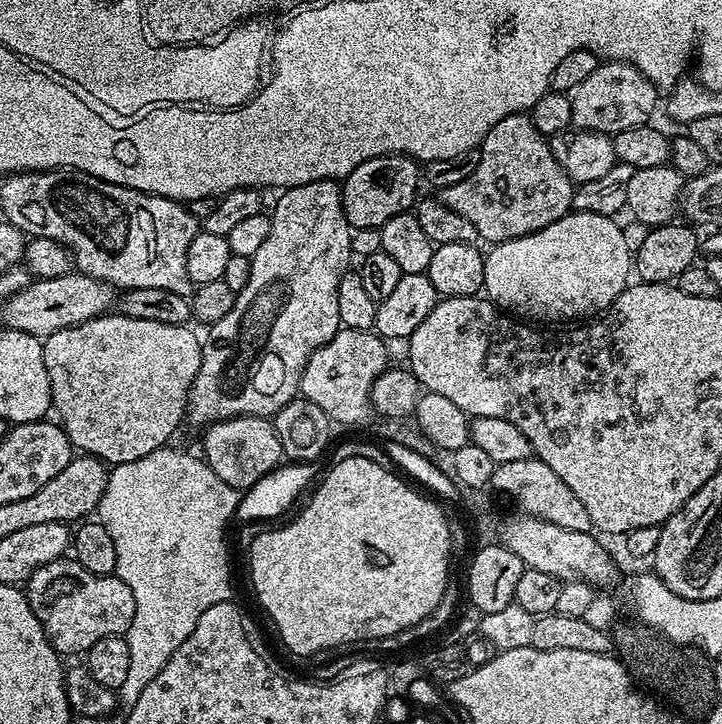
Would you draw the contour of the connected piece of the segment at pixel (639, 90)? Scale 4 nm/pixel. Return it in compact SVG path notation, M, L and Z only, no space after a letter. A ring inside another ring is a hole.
M609 60L597 63L594 74L590 78L578 82L578 86L570 93L572 98L572 128L585 132L607 132L615 134L622 130L640 128L647 125L656 108L656 86L632 64L626 60Z

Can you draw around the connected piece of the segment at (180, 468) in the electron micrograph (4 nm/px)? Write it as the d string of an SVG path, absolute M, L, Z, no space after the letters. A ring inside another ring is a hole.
M173 446L155 448L138 462L115 465L108 476L108 486L100 500L98 520L114 538L117 550L115 575L130 586L136 609L130 622L126 639L130 646L130 674L118 689L121 705L138 702L142 690L154 682L154 678L170 662L174 650L190 638L198 626L198 618L223 600L232 600L232 564L228 561L228 540L224 531L237 515L241 493L232 488L199 455L179 452Z

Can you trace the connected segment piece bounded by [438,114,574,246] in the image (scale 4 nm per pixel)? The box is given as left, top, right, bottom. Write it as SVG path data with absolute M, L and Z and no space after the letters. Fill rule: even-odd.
M531 115L507 116L486 134L479 149L480 157L474 174L458 182L458 186L439 189L438 199L450 210L470 218L477 237L495 246L534 234L558 218L573 211L572 179L558 166L552 145L534 126Z

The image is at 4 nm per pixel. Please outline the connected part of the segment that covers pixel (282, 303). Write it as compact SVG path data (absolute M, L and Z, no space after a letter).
M319 180L285 188L279 193L276 212L271 213L270 235L262 242L258 254L250 258L250 282L236 293L230 314L207 329L208 340L206 336L202 344L200 369L188 395L189 421L211 426L221 420L233 420L235 416L272 418L297 399L308 359L316 349L329 344L342 328L340 284L354 257L354 232L344 217L340 189L335 180Z

